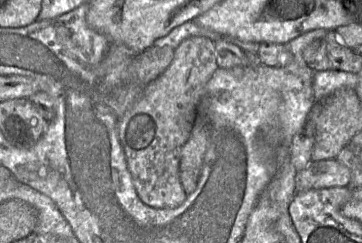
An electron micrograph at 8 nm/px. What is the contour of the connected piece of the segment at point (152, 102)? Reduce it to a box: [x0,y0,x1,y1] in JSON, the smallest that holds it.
[118,36,216,209]

